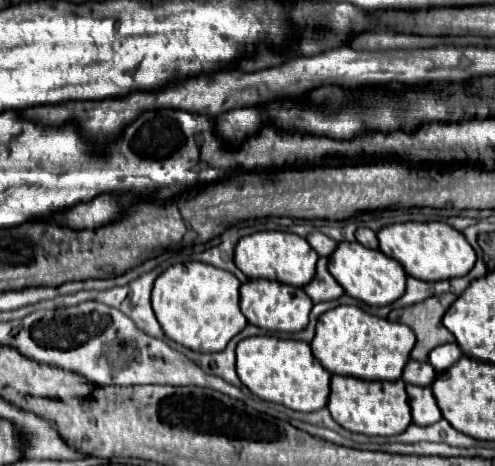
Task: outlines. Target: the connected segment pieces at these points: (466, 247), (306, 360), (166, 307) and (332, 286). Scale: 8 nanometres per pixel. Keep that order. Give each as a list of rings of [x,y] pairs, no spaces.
[[[441,221],[395,223],[395,225],[383,227],[377,233],[377,237],[379,237],[381,253],[389,255],[391,259],[397,259],[403,265],[403,269],[407,271],[407,275],[421,279],[421,281],[429,281],[429,283],[463,277],[473,269],[475,259],[477,259],[473,247],[467,243],[465,235]]]
[[[247,337],[237,345],[237,375],[241,383],[263,401],[285,405],[293,411],[319,411],[327,405],[331,373],[313,357],[303,341],[277,337]]]
[[[199,261],[175,263],[157,277],[151,305],[169,339],[201,353],[213,353],[221,351],[229,339],[247,325],[247,319],[239,309],[239,285],[241,283],[233,273],[213,265]]]
[[[319,257],[315,279],[309,285],[305,285],[305,293],[311,297],[313,303],[333,301],[345,293],[343,287],[331,277],[331,273],[327,269],[327,257]]]

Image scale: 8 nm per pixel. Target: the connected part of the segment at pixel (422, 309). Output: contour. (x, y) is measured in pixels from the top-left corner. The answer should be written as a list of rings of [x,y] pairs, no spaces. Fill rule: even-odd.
[[[453,293],[433,295],[417,305],[403,307],[399,311],[399,323],[413,329],[413,333],[417,335],[417,343],[415,343],[415,349],[411,351],[411,359],[427,361],[427,355],[433,347],[447,343],[445,339],[447,331],[443,327],[439,329],[439,323],[455,299],[457,297]]]

